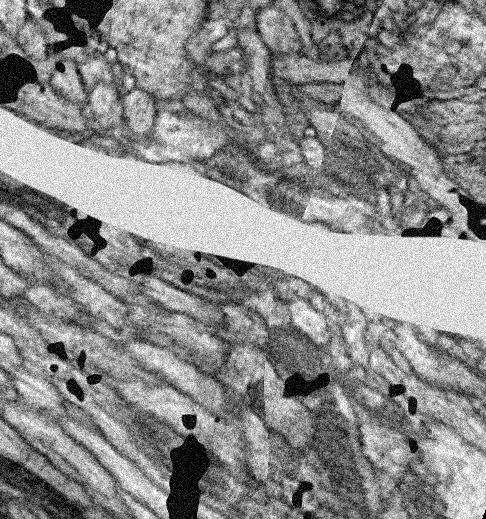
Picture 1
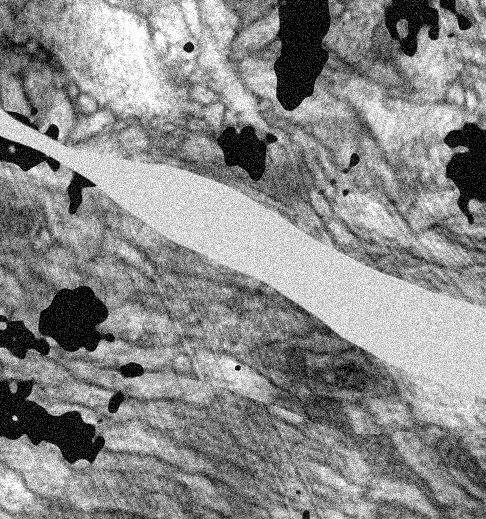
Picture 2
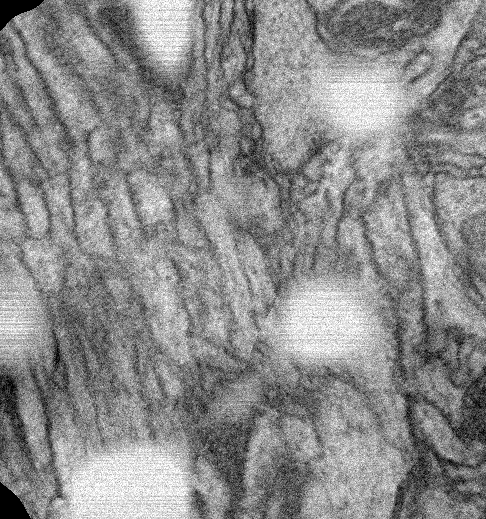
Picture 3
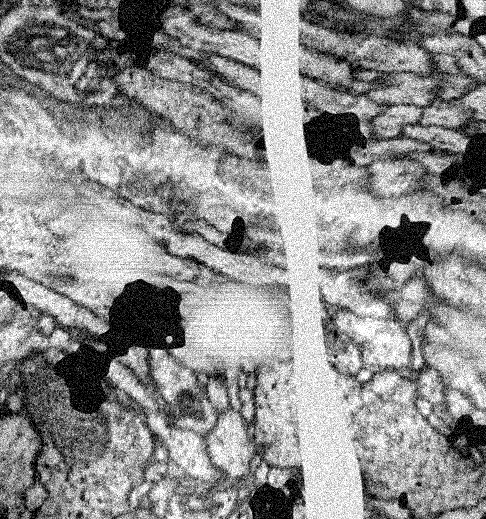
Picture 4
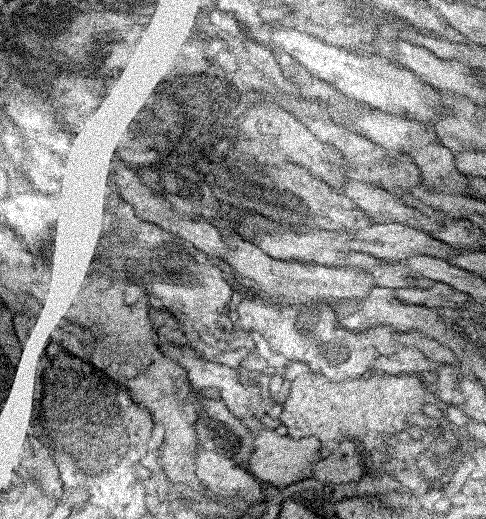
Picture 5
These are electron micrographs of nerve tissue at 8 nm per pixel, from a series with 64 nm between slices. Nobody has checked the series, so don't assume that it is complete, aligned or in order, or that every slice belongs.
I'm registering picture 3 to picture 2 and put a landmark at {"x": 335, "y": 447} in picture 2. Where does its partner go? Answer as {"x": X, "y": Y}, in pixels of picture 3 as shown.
{"x": 181, "y": 444}

